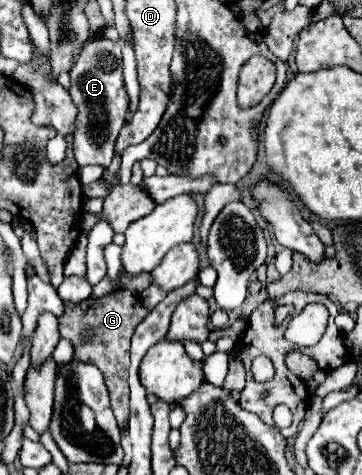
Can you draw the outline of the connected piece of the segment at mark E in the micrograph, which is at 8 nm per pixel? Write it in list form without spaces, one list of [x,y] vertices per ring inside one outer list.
[[[92,39],[84,45],[70,73],[70,97],[78,109],[74,129],[74,157],[78,165],[108,167],[114,157],[114,143],[130,109],[130,99],[122,77],[122,53],[118,43],[110,39]]]

